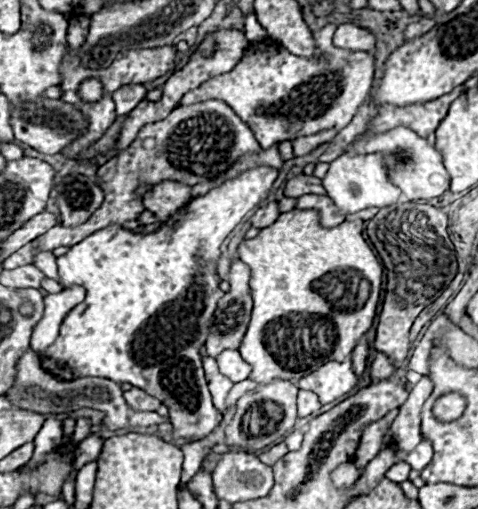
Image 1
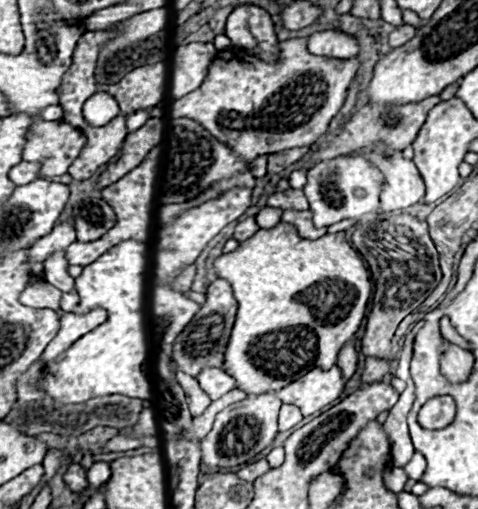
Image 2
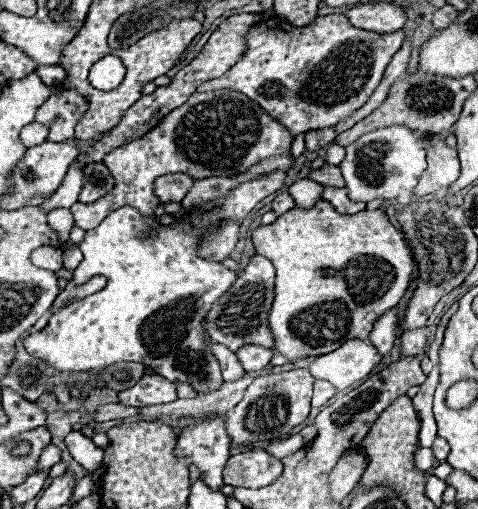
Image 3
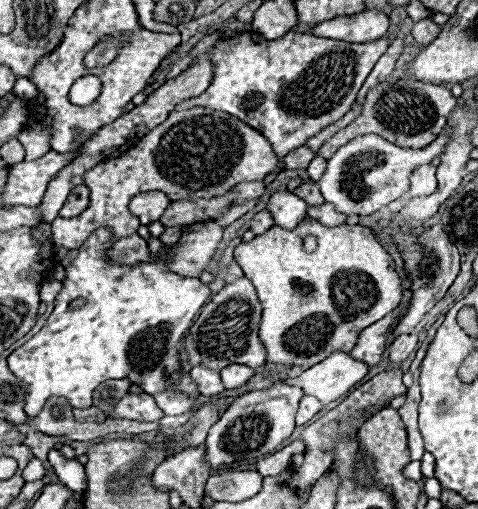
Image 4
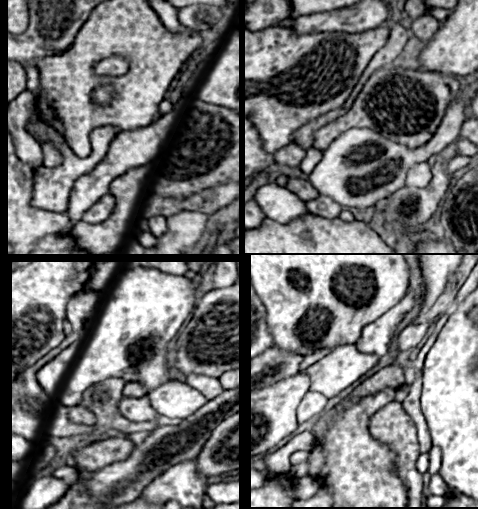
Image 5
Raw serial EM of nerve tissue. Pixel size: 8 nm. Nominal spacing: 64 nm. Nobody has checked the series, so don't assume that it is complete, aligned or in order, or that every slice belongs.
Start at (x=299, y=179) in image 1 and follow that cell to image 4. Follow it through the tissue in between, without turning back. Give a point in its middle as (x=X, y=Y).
(x=310, y=192)

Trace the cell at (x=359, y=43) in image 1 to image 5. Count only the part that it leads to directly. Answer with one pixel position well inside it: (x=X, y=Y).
(x=370, y=13)

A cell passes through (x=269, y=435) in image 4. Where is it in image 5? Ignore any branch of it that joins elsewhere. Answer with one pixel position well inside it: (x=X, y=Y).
(x=264, y=420)

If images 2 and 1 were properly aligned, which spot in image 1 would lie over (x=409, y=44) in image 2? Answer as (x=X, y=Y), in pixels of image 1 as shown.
(x=429, y=37)

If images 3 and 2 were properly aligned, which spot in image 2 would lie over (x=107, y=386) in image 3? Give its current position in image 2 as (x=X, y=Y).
(x=105, y=421)

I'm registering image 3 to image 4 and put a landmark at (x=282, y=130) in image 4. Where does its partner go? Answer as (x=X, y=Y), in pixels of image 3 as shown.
(x=302, y=115)

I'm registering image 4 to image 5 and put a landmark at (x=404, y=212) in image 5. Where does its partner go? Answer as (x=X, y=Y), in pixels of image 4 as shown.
(x=406, y=218)

